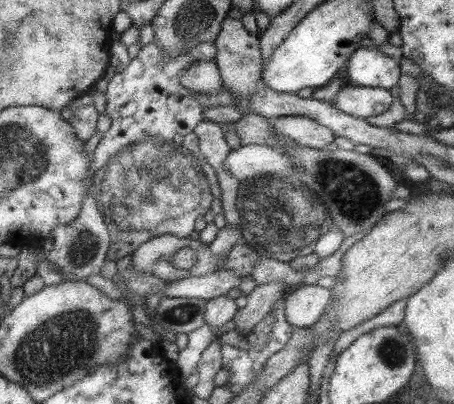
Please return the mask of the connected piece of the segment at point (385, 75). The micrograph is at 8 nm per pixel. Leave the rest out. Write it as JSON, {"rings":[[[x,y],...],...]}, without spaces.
{"rings":[[[358,47],[346,65],[348,81],[356,86],[390,89],[401,75],[398,64],[384,53],[370,47]]]}

